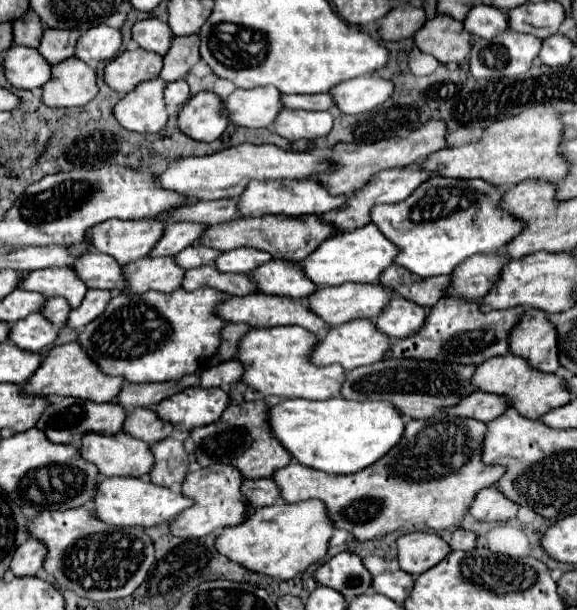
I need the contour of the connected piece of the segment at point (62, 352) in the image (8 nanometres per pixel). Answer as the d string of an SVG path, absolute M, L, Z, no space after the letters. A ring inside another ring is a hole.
M65 343L53 347L47 357L41 361L39 369L29 377L29 381L21 387L23 395L37 395L37 397L51 397L51 395L73 395L77 399L89 399L93 403L109 403L117 397L117 391L121 389L125 381L117 377L109 377L95 367L93 361L85 355L79 343ZM79 389L79 391L75 391ZM77 393L77 395L75 395Z

